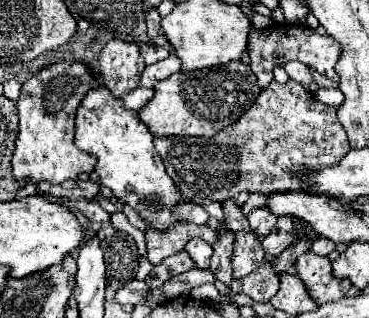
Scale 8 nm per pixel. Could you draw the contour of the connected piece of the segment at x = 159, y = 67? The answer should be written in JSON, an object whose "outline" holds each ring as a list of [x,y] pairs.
{"outline":[[[169,54],[169,58],[165,58],[165,60],[157,62],[157,64],[145,66],[143,76],[141,76],[141,86],[153,88],[155,82],[165,80],[165,78],[169,78],[171,74],[175,74],[179,70],[181,70],[181,60],[175,54]]]}

